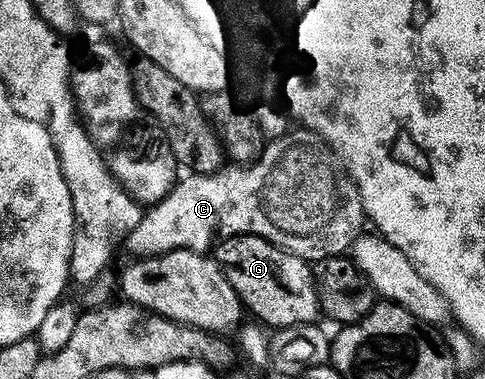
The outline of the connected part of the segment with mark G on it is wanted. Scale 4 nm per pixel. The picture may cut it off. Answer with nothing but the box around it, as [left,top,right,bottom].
[214,236,320,330]

